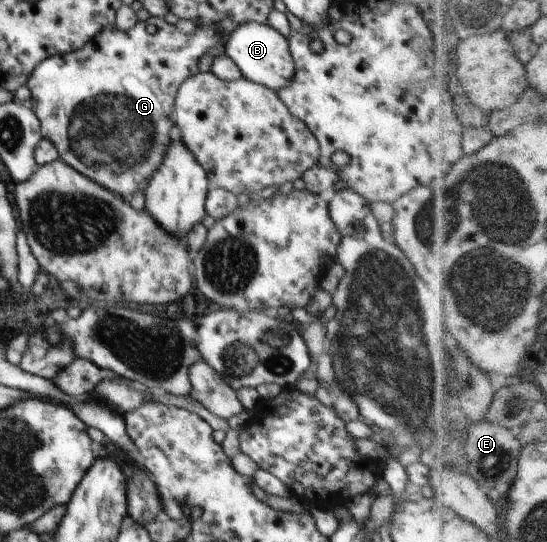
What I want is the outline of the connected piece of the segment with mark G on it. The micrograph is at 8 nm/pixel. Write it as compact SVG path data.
M149 17L145 21L139 21L135 26L128 30L120 30L114 24L105 26L98 34L88 42L82 50L70 51L66 54L56 54L50 58L44 59L32 71L32 74L27 80L27 87L31 92L31 101L29 105L36 113L38 120L41 122L41 135L44 139L50 140L58 151L59 158L66 164L70 164L72 168L78 172L88 176L90 180L98 182L100 186L108 188L110 192L114 192L120 198L128 198L134 192L145 192L148 181L152 175L158 170L163 158L166 156L168 147L173 142L175 136L175 121L173 119L173 107L177 90L180 88L181 82L186 78L198 72L197 64L199 58L204 54L210 54L212 50L219 49L222 46L222 41L219 39L219 33L215 27L197 27L194 34L183 33L177 26L165 21L162 17Z

